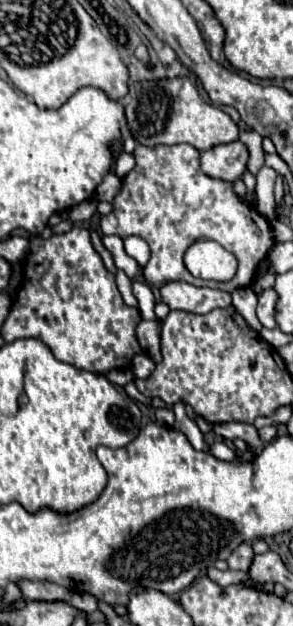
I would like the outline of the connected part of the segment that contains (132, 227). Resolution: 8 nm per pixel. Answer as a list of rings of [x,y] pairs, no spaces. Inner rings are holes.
[[[139,145],[133,155],[137,167],[123,179],[121,193],[113,199],[113,213],[101,217],[101,231],[105,235],[119,235],[121,239],[137,235],[149,243],[151,259],[143,269],[143,277],[155,287],[177,279],[197,287],[215,287],[229,293],[239,287],[249,287],[259,263],[267,257],[275,243],[271,223],[233,193],[233,183],[203,175],[199,169],[199,151],[191,145],[157,145],[153,149]],[[199,237],[217,241],[237,257],[239,267],[231,281],[207,283],[187,271],[183,253]]]

